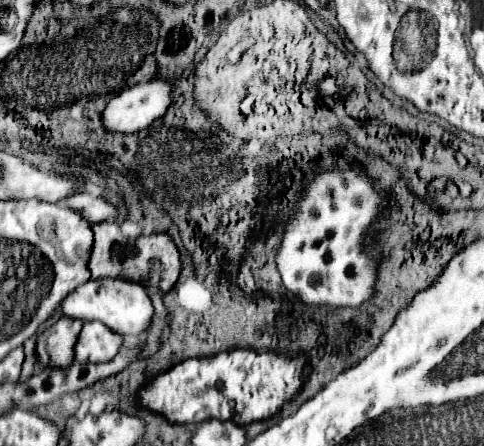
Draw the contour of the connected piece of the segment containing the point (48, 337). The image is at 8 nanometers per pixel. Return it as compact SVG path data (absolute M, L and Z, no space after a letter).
M62 317L50 329L46 329L36 339L38 367L70 365L74 361L74 347L76 347L78 335L82 331L82 325L84 325L82 319Z

